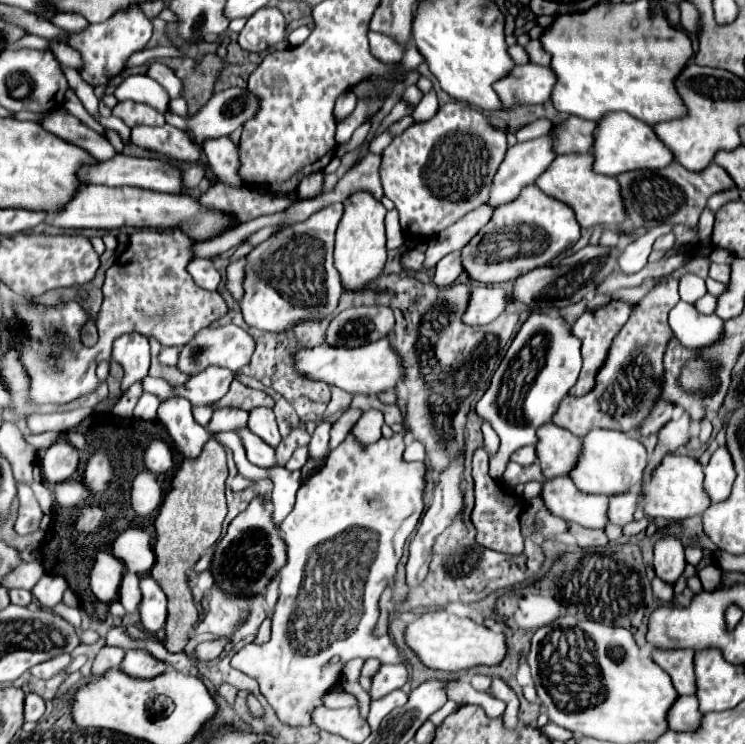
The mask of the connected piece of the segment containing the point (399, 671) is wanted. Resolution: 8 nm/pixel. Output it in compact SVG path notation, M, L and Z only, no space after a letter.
M380 665L380 671L372 679L372 699L380 699L390 691L396 691L408 683L408 671L404 665Z

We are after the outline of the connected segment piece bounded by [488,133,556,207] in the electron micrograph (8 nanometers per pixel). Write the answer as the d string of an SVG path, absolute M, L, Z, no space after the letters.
M546 133L542 137L508 147L506 157L494 177L492 197L488 203L496 207L508 203L516 199L526 185L536 183L540 173L544 173L544 169L548 169L556 157L552 139L554 135Z

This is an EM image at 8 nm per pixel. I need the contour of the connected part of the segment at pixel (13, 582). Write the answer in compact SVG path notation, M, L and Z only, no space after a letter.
M38 561L34 563L24 563L16 573L8 575L8 581L4 581L4 587L20 587L20 589L32 589L36 581L44 575L44 569Z

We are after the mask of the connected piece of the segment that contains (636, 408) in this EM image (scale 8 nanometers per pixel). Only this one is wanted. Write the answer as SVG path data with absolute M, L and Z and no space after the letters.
M672 275L662 277L652 287L652 291L632 307L630 319L614 337L610 353L596 375L594 389L580 397L564 397L552 423L578 437L582 437L582 433L588 435L592 429L612 429L620 433L632 433L640 429L644 419L652 413L662 397L664 353L666 345L674 337L668 325L668 313L676 301L680 301L678 279Z

